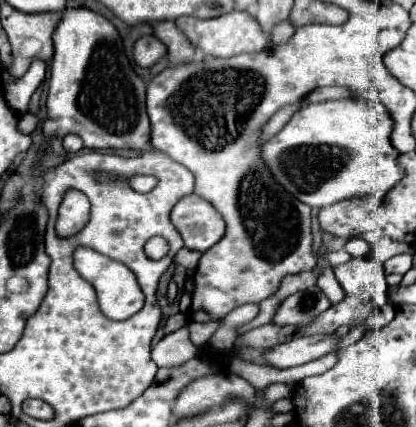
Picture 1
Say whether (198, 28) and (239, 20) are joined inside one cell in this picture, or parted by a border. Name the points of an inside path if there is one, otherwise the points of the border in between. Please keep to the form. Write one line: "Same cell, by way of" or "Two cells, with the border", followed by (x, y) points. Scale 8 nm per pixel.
Same cell, by way of (219, 25)

